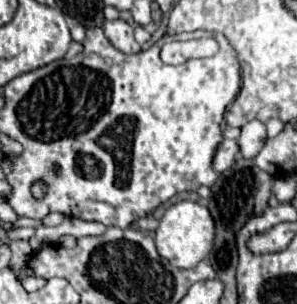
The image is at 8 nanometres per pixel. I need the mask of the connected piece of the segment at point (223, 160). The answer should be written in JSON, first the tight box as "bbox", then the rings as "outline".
{"bbox":[213,139,239,173],"outline":[[[223,139],[223,143],[219,145],[219,149],[217,149],[217,153],[215,153],[213,169],[215,169],[217,173],[227,171],[227,169],[235,163],[237,153],[239,153],[239,145],[237,145],[237,141],[233,141],[233,139]]]}

